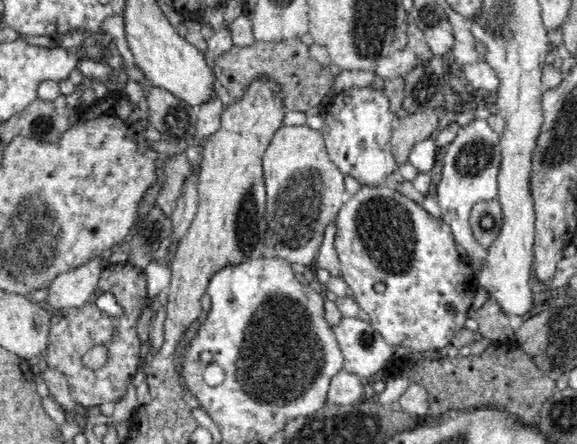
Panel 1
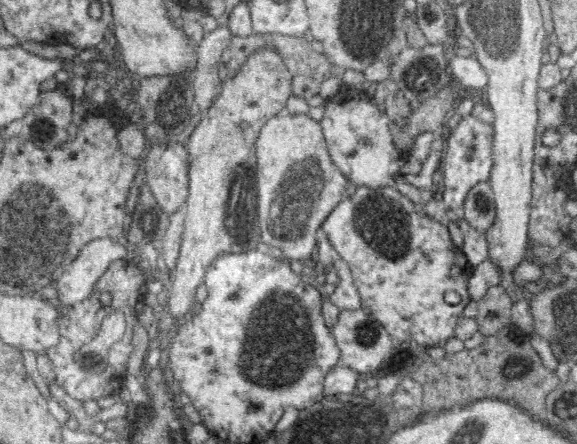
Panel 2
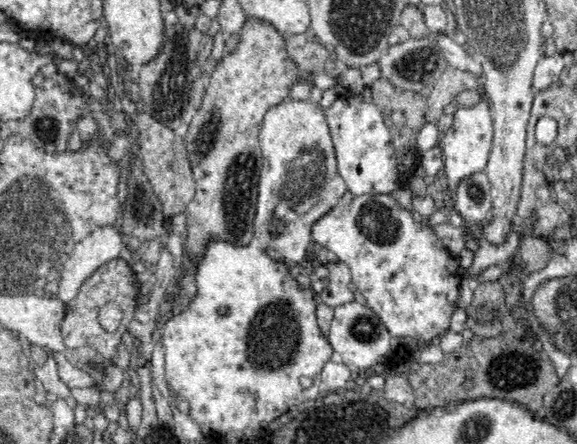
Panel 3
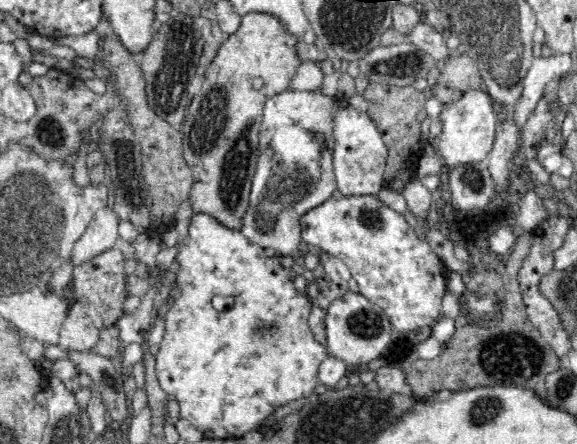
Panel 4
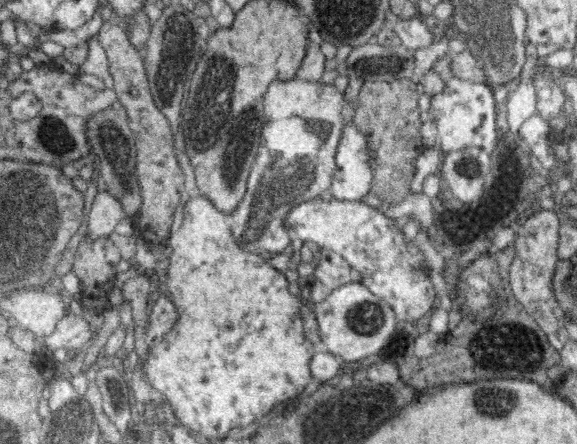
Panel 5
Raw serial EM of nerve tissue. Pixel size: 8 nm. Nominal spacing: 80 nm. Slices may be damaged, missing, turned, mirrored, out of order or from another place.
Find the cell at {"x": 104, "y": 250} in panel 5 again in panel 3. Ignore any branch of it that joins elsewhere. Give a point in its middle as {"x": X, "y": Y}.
{"x": 115, "y": 284}

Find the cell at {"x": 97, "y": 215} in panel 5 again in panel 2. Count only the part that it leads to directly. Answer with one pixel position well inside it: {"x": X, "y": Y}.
{"x": 76, "y": 283}

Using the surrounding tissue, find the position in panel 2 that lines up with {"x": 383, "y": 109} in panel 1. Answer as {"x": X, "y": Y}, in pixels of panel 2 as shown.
{"x": 384, "y": 109}

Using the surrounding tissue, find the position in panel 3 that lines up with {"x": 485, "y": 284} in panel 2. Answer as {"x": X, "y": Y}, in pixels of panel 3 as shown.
{"x": 485, "y": 286}

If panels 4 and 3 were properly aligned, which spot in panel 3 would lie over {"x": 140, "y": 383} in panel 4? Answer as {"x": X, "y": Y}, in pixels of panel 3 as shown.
{"x": 141, "y": 384}

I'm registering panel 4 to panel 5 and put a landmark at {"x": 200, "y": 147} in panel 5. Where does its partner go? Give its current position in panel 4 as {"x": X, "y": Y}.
{"x": 200, "y": 147}

